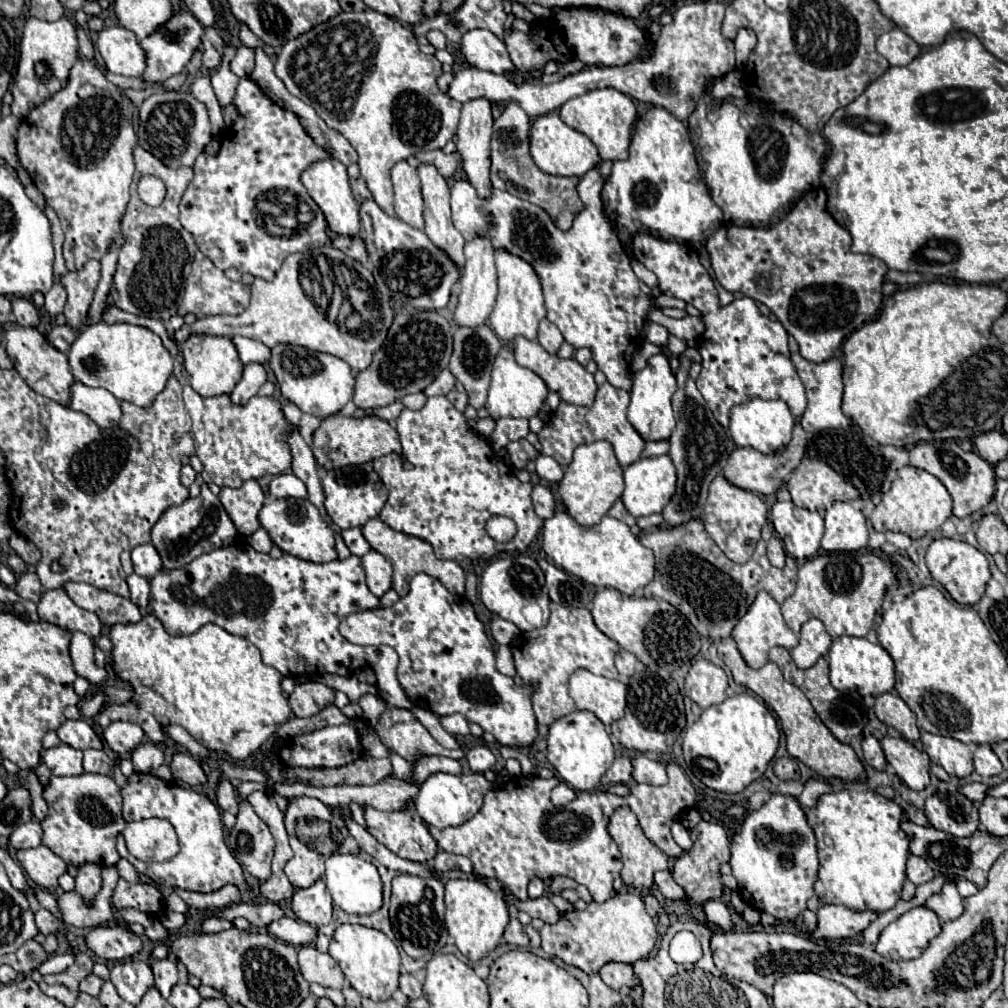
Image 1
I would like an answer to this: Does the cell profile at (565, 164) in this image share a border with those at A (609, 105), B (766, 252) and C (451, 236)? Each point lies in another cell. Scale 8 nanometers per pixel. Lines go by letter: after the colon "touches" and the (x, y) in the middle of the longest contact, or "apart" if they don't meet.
A: touches (580, 133)
B: apart
C: apart

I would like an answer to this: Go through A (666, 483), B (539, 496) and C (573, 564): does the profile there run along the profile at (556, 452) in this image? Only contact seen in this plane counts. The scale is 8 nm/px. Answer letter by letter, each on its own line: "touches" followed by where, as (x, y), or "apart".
A: touches (632, 462)
B: apart
C: apart

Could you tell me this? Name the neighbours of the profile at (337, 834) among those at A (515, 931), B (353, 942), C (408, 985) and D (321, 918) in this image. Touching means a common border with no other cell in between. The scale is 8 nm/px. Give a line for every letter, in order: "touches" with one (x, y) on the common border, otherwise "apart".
A: apart
B: apart
C: apart
D: touches (309, 885)

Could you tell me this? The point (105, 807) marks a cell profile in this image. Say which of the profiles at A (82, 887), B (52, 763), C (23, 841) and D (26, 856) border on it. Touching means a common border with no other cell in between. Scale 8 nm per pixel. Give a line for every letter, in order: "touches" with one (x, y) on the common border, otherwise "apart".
A: touches (90, 861)
B: touches (69, 775)
C: touches (42, 832)
D: touches (55, 853)

